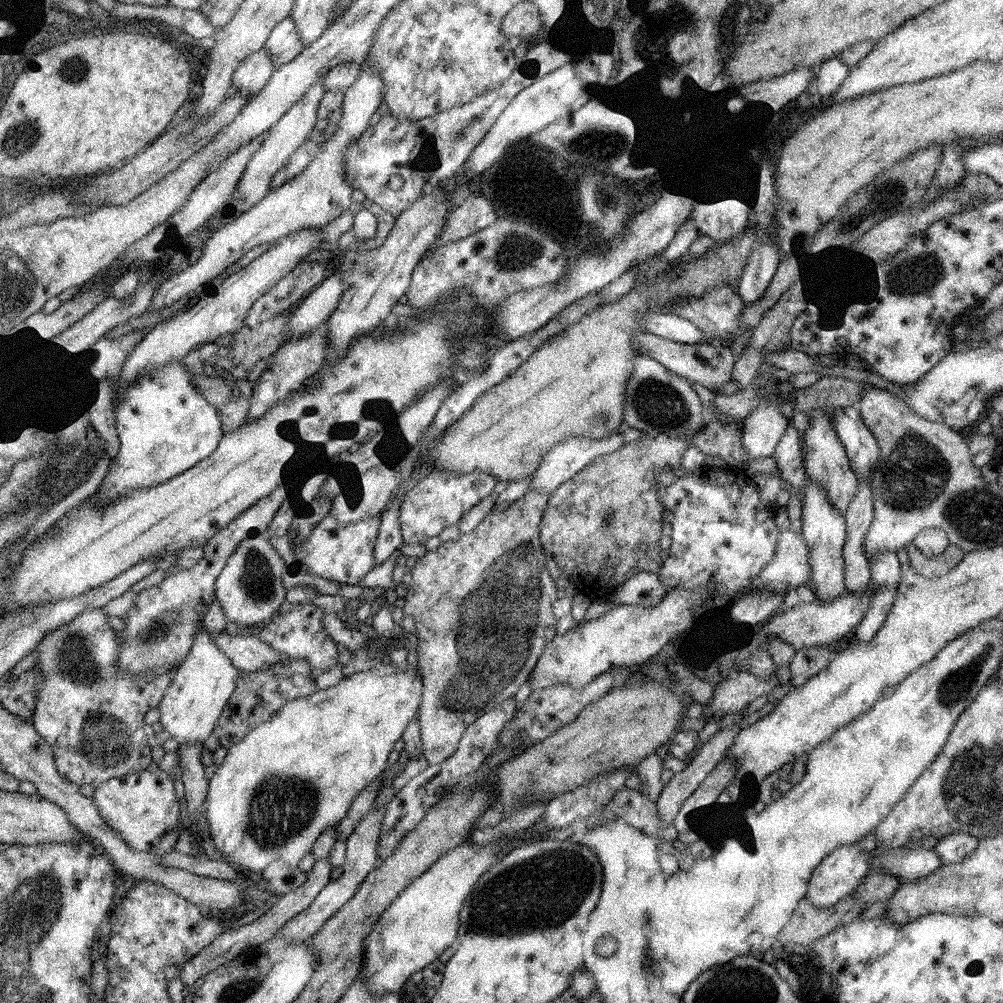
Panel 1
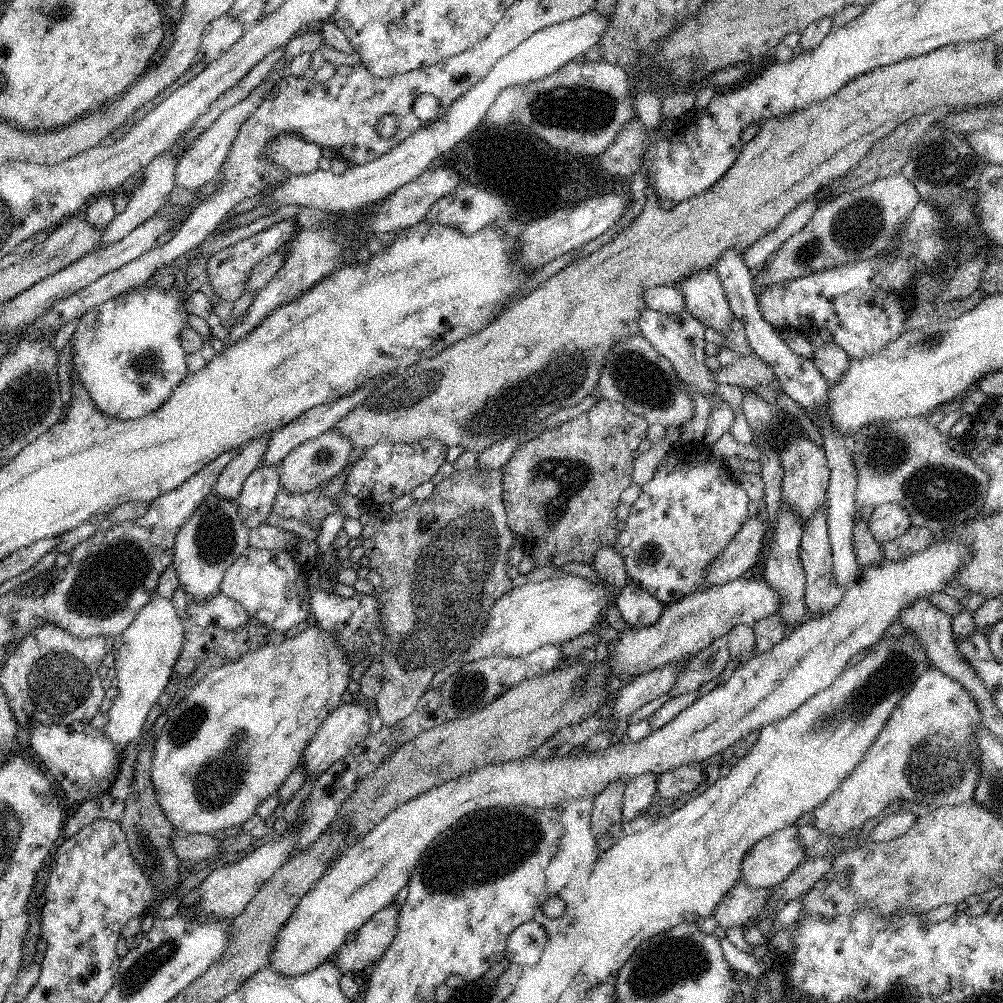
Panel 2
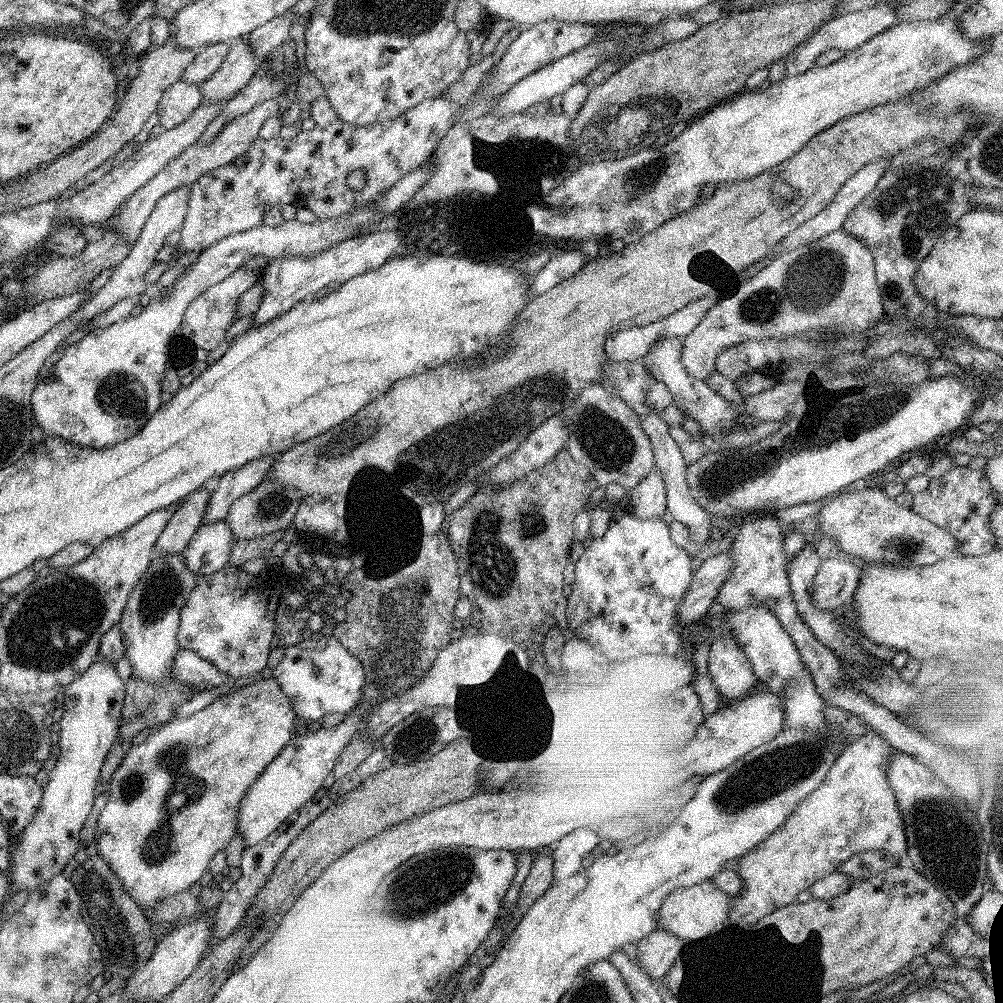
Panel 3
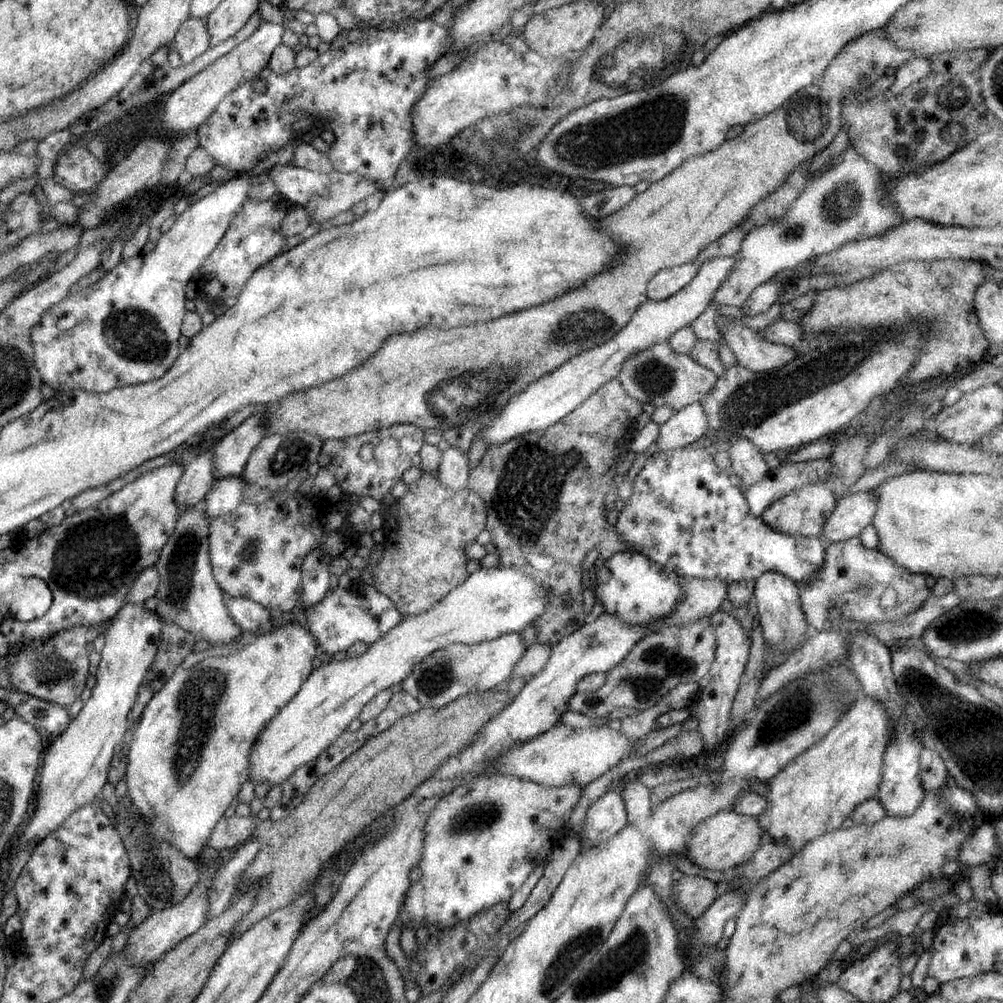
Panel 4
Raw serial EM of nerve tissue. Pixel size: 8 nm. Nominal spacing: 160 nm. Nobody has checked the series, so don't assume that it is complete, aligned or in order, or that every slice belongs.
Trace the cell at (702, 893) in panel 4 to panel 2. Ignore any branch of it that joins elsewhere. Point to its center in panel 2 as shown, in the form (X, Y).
(742, 905)

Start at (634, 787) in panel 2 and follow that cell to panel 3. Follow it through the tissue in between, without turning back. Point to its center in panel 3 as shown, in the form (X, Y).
(569, 856)

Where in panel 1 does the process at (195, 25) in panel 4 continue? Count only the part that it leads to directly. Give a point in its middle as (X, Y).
(253, 74)

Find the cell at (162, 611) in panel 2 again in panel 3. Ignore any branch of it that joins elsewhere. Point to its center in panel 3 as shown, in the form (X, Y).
(91, 719)

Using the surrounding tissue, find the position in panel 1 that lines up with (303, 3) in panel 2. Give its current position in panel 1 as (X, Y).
(320, 54)

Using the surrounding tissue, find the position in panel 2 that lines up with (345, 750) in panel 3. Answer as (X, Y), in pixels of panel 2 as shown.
(384, 711)

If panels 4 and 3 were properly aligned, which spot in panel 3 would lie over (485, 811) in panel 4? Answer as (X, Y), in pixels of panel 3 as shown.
(441, 874)

